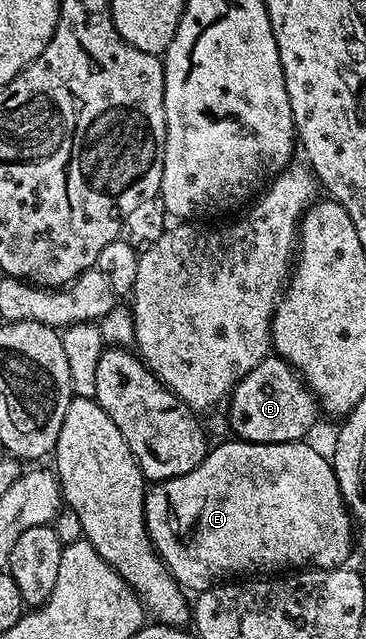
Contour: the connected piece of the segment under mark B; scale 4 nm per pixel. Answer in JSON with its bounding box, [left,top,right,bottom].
[228,354,320,444]

